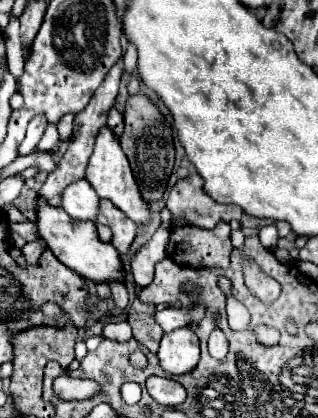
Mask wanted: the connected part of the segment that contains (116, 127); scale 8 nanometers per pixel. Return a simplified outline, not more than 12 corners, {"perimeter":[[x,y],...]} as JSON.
{"perimeter":[[116,108],[108,116],[108,128],[116,136],[124,130],[124,118]]}

